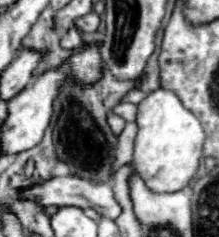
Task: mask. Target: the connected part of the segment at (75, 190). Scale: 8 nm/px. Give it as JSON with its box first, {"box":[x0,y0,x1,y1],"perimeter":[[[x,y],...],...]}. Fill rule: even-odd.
{"box":[22,177,122,219],"perimeter":[[[54,177],[46,183],[34,185],[32,189],[26,189],[22,195],[46,207],[92,207],[108,219],[116,219],[122,213],[120,203],[116,201],[108,183],[96,185],[92,181],[80,181],[80,177]]]}

